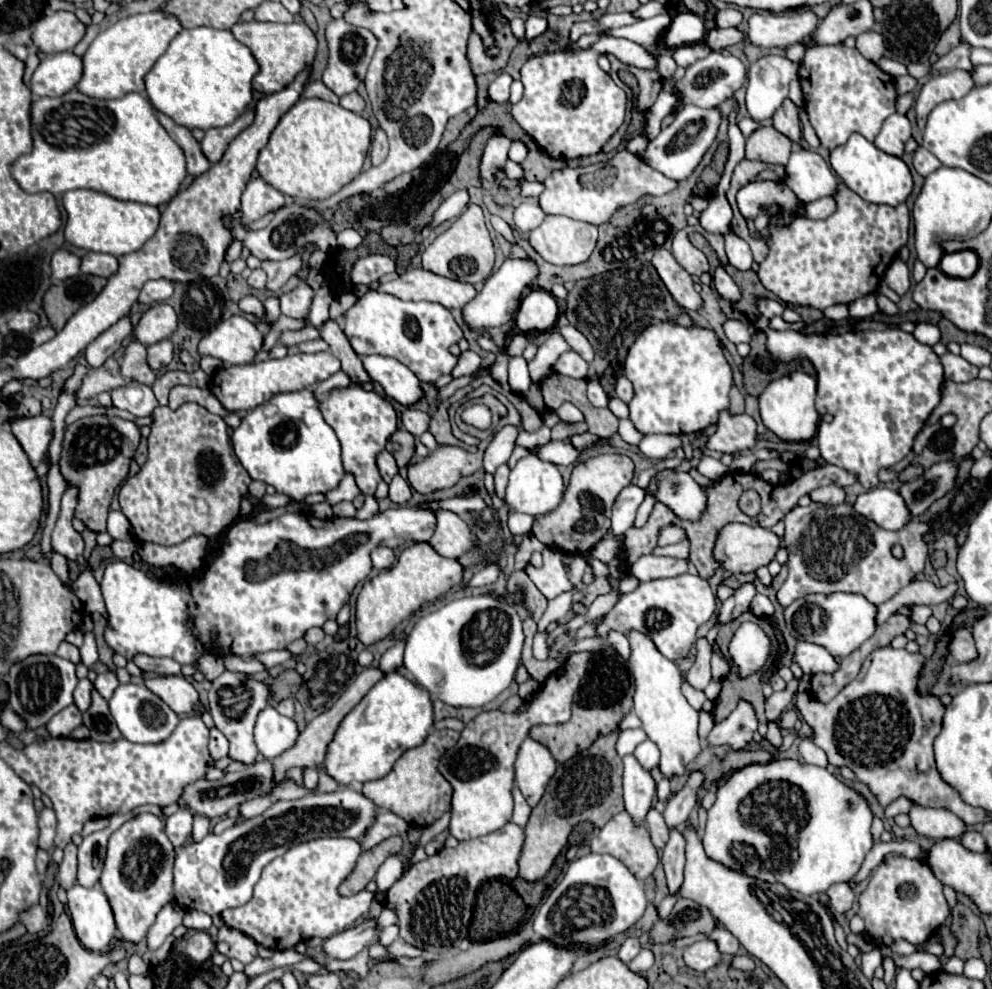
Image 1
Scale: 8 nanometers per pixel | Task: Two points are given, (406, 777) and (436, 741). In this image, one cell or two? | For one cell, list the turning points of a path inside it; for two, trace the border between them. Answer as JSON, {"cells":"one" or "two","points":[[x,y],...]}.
{"cells":"one","points":[[418,755]]}

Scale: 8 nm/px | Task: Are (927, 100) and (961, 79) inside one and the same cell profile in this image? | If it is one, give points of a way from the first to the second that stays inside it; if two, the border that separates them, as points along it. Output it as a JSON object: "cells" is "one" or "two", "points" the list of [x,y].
{"cells":"one","points":[[942,93],[958,81]]}

